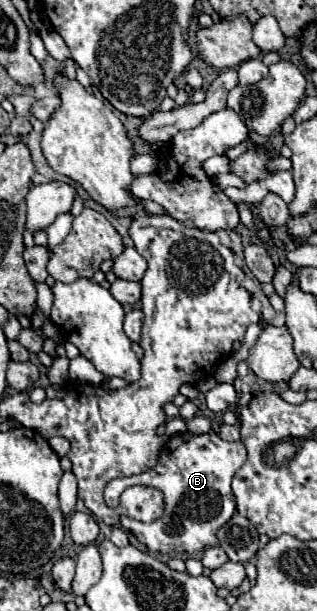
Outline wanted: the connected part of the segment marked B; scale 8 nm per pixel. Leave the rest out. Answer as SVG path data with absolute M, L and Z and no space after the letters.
M190 432L176 434L166 442L158 458L158 464L150 468L150 472L118 478L106 484L104 502L110 508L116 508L120 494L128 486L136 484L146 484L162 490L166 496L166 512L162 518L158 518L154 524L138 524L138 520L130 520L130 516L120 514L122 528L130 530L138 538L138 542L142 542L150 552L200 554L202 550L206 550L206 546L218 544L216 538L218 528L224 526L236 510L230 482L234 472L244 462L246 462L246 448L242 442L226 442L214 432L198 436Z

